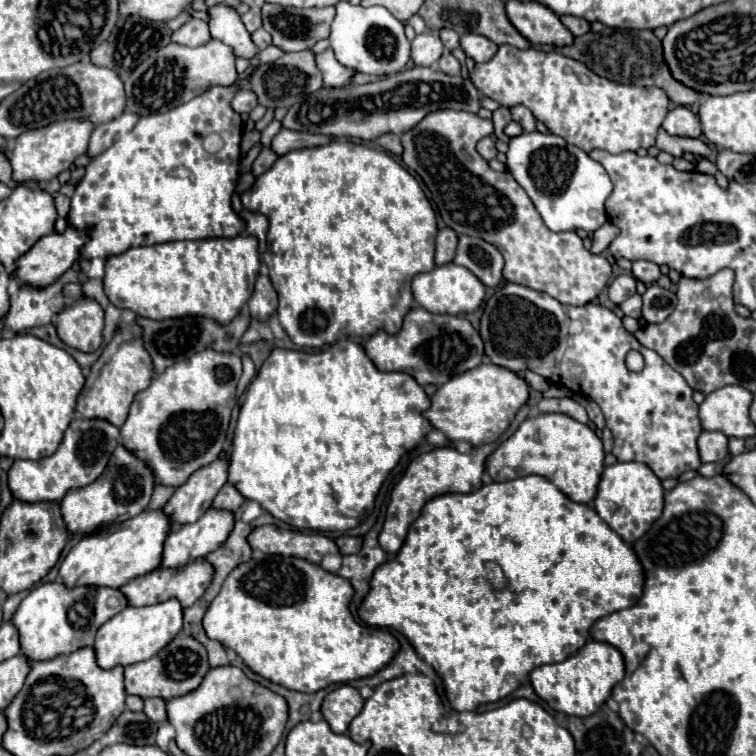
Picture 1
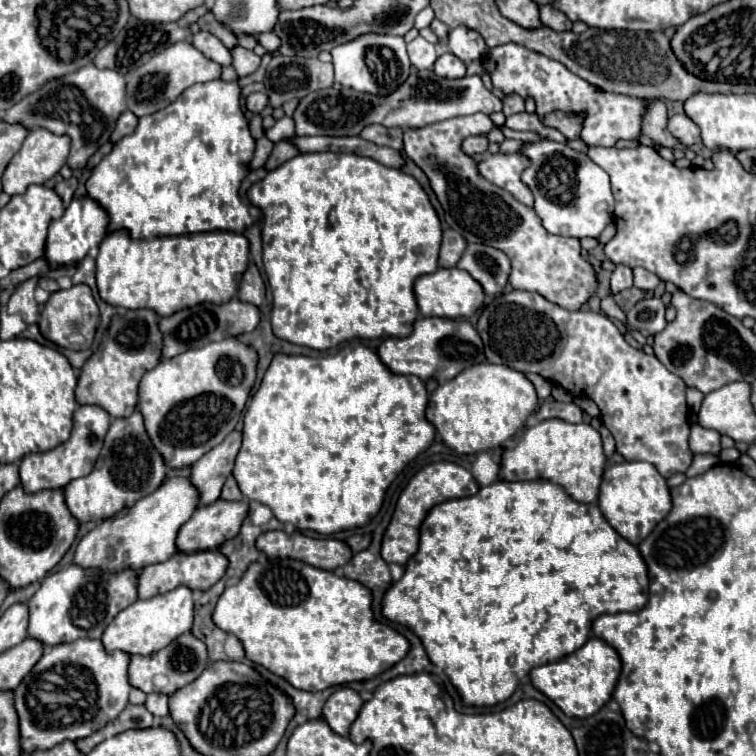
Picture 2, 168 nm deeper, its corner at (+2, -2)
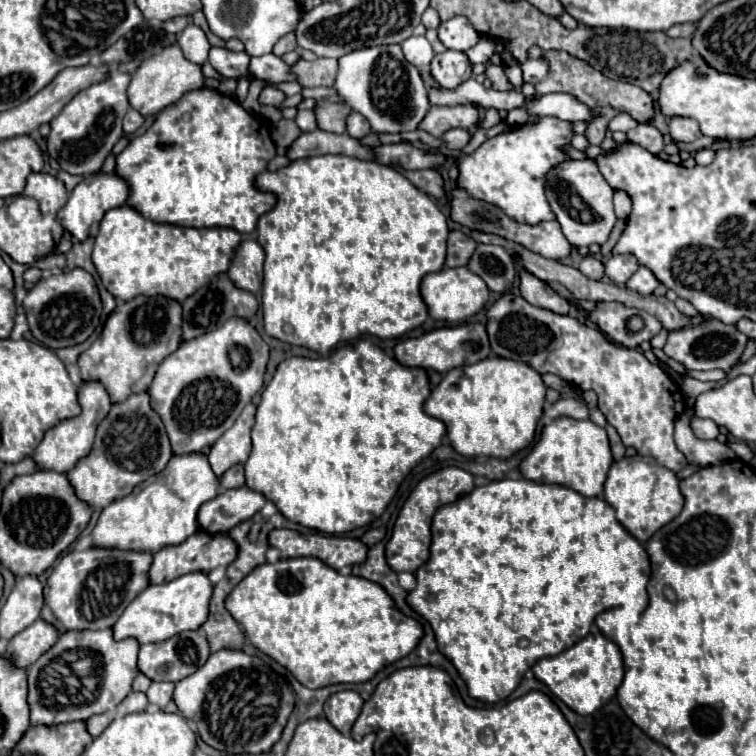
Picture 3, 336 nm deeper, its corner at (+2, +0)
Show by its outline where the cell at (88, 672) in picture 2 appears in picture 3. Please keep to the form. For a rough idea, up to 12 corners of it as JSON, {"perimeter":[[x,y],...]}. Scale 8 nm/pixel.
{"perimeter":[[68,630],[28,668],[32,724],[116,708],[134,638]]}

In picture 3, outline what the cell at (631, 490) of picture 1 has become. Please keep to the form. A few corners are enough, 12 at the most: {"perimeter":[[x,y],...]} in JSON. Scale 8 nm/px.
{"perimeter":[[640,454],[612,464],[604,498],[640,542],[684,506],[678,476]]}

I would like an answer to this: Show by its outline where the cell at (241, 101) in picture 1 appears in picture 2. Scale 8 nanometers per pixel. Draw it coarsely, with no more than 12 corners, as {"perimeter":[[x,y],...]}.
{"perimeter":[[254,92],[246,98],[246,108],[254,114],[262,112],[268,96]]}

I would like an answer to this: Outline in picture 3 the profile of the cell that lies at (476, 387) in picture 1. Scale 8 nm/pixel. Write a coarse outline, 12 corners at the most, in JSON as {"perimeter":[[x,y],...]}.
{"perimeter":[[524,362],[450,370],[424,410],[458,454],[534,440],[546,386]]}

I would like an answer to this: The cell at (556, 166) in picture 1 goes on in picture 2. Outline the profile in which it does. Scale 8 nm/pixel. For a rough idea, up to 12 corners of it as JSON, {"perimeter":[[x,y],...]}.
{"perimeter":[[554,140],[524,142],[522,182],[542,226],[598,238],[608,174]]}

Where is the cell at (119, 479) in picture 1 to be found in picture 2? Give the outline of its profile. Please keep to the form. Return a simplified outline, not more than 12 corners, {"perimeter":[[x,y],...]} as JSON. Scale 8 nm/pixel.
{"perimeter":[[140,412],[112,420],[96,468],[64,488],[102,522],[162,484]]}

